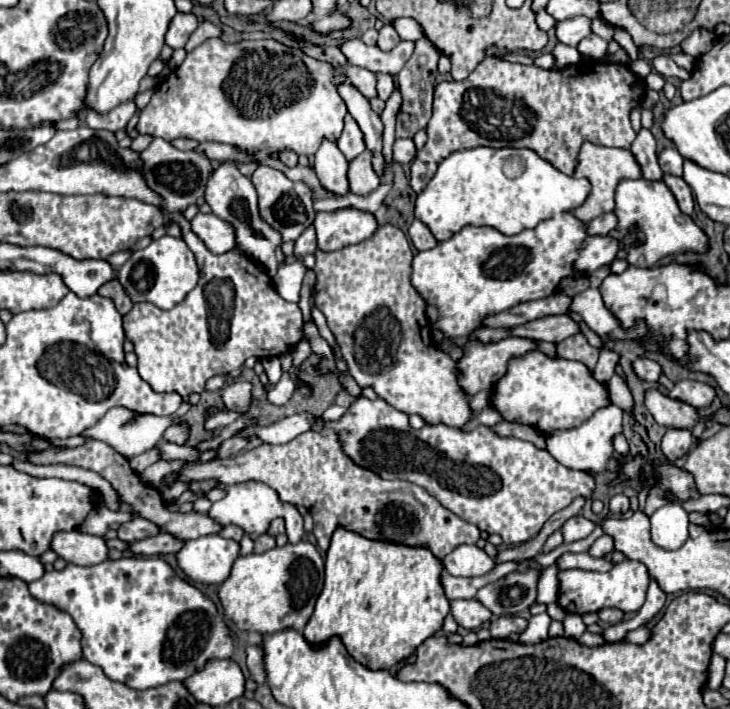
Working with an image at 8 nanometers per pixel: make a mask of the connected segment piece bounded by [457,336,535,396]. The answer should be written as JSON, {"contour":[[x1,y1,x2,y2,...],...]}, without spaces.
{"contour":[[515,336,487,344,479,340,465,340,459,346,463,350,463,358,457,360,459,386,463,386,463,390,467,390,471,396,475,396,479,390,491,388,491,384,505,374,507,362,513,356,535,350,533,340]]}

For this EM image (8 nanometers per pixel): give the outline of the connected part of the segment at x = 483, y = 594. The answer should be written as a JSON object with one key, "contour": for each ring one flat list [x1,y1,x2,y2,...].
{"contour":[[529,566,525,572,517,570,501,580,495,580,475,594,485,608,495,616,513,616,521,610,527,610,537,598,537,584,541,578,541,570]]}

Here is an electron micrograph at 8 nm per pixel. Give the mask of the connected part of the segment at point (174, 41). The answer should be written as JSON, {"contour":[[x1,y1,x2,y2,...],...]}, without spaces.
{"contour":[[177,12,175,18,171,20,171,26,169,26,167,34,165,34,165,42,167,42,173,50,183,48,183,46,187,44,189,36,197,30,197,26,199,26,199,20,197,20,197,16,195,16,193,12,189,12,189,14]]}

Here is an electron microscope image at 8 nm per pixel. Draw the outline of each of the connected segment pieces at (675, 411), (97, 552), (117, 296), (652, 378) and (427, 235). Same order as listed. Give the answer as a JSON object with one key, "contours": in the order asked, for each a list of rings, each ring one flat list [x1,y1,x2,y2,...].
{"contours":[[[649,388,645,392,645,406,653,414,655,422,667,428,693,428,697,424,697,412,693,406,669,398,663,392]],[[79,530,55,534,55,538,51,540,51,550,59,558,75,566,93,566,107,558,107,546,103,538]],[[113,278,111,282,105,282,105,284,99,288,99,292,101,292,103,296,113,298,113,302,115,302,115,306,117,306,119,312,127,312,127,310,131,308,131,300,127,298,127,294,125,294,125,290,123,290,123,286,119,284,117,278]],[[637,358,633,362,633,370,639,374,639,378,647,382,657,382,661,376,661,366,651,358]],[[413,220,413,224,409,226,409,236,411,236,411,242,415,244,417,250,429,250,435,246,435,238,431,234,431,230,427,228,427,224,423,224,421,220]]]}

